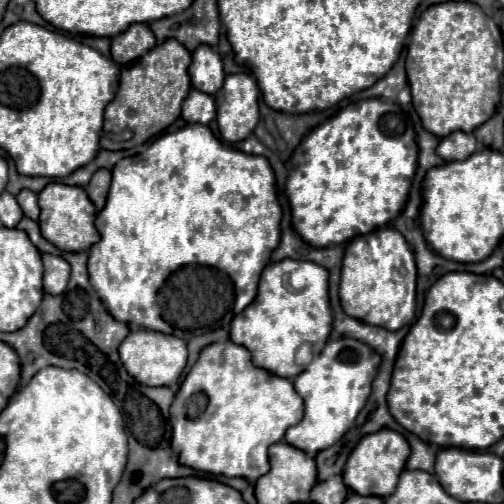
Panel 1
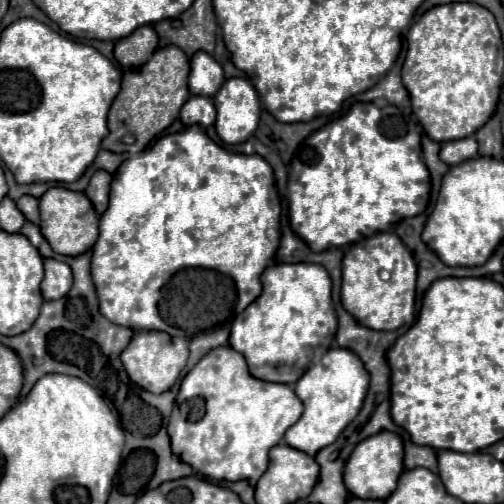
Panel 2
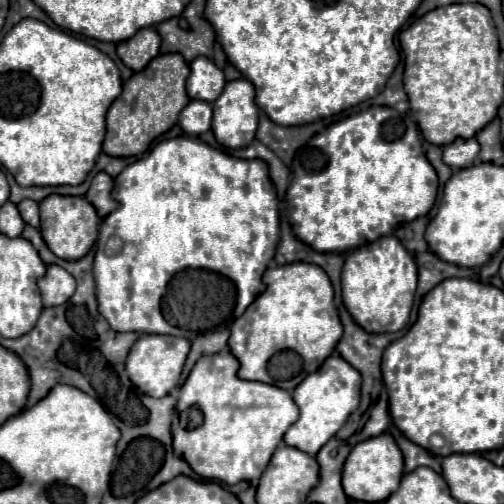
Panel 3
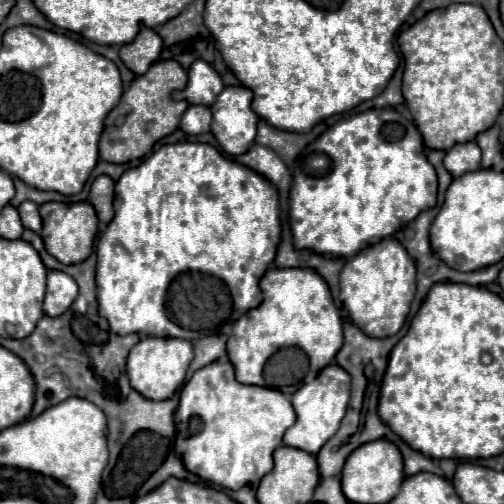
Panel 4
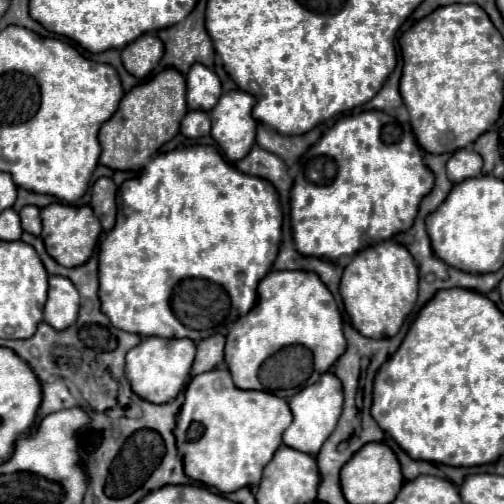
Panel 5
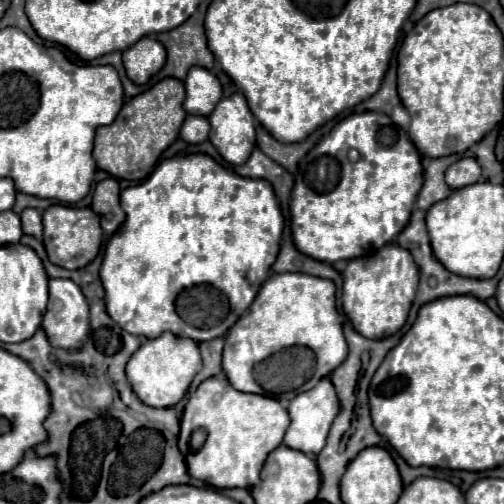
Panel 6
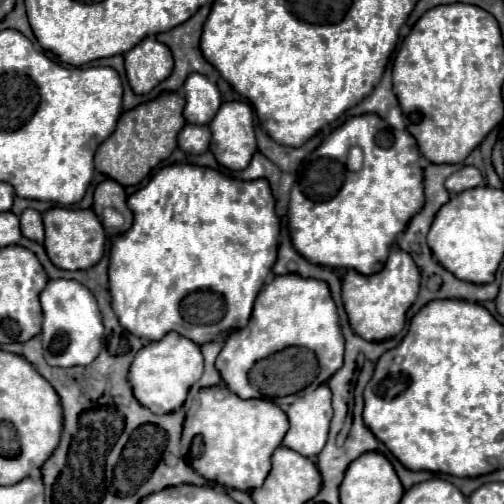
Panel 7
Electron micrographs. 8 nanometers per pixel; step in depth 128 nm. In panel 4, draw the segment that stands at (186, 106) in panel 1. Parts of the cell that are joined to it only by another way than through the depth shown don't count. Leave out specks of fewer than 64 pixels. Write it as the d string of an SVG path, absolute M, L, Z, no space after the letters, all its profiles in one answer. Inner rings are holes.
M190 106L182 116L180 128L190 136L198 136L210 132L210 122L212 122L212 114L208 106Z

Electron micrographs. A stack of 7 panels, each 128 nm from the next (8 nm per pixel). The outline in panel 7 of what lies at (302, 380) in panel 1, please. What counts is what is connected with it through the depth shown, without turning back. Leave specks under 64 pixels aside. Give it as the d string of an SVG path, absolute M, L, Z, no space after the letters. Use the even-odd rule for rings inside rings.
M322 384L312 394L296 398L286 414L290 420L290 430L286 432L282 444L308 458L320 454L326 444L332 418L330 388Z

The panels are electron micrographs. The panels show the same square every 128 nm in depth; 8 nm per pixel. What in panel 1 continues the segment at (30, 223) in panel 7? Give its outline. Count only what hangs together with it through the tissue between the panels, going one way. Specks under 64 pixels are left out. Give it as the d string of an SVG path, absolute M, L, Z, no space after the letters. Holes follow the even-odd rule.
M22 190L18 196L16 196L24 216L32 218L32 220L38 220L38 214L40 214L40 208L38 208L38 198L32 190Z

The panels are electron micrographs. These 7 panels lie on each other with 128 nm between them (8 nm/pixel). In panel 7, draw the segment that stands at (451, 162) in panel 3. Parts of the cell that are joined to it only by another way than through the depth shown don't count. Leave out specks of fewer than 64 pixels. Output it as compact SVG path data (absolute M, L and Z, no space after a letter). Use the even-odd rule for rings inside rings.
M464 166L462 170L454 172L446 180L446 188L450 194L458 194L458 192L464 192L464 190L476 188L476 186L482 186L482 174L474 166Z

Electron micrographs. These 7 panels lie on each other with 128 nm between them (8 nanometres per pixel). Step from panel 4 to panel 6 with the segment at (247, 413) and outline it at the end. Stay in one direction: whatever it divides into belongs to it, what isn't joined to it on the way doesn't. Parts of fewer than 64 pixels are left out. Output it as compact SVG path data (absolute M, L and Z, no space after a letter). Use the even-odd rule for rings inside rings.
M220 374L220 376L204 380L198 386L198 390L190 396L190 400L184 408L182 424L180 424L178 448L186 458L190 476L204 480L206 484L210 484L214 488L254 488L260 482L260 470L264 466L266 456L282 444L288 424L290 424L290 416L278 397L238 392L232 388L228 378L224 374ZM194 432L204 434L204 442L200 448L194 446L196 444L196 440L192 438Z

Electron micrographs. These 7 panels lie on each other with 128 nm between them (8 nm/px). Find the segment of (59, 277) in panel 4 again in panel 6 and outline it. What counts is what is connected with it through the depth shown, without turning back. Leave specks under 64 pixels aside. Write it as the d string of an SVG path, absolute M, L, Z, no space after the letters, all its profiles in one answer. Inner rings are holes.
M64 278L50 280L50 298L48 298L48 310L42 320L42 328L52 348L80 350L84 346L84 340L88 338L90 332L90 308L86 296L72 280L64 280Z

